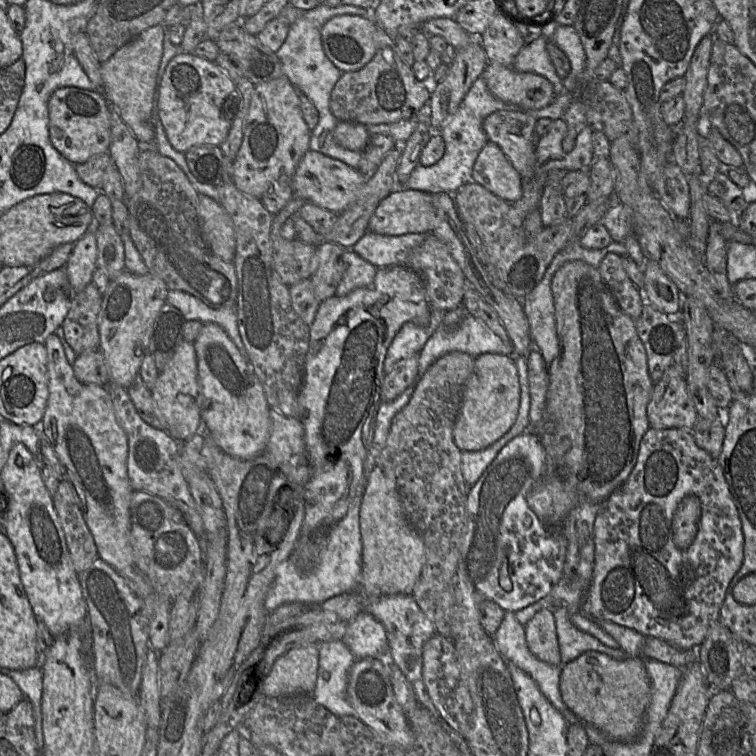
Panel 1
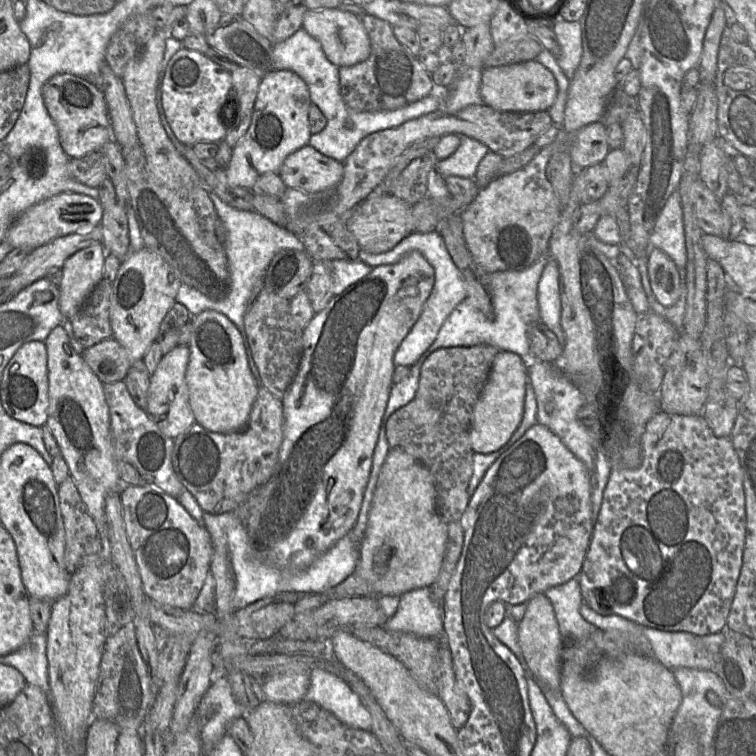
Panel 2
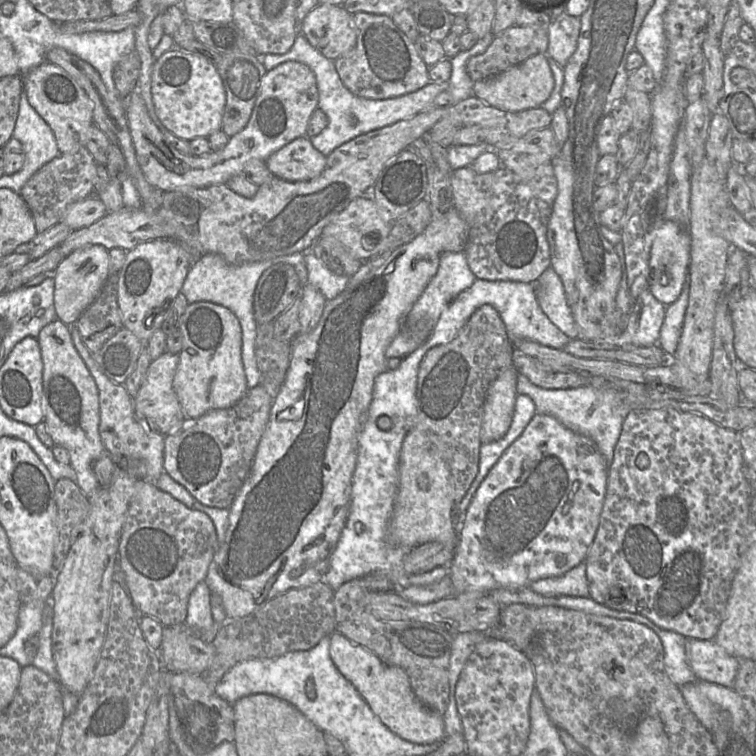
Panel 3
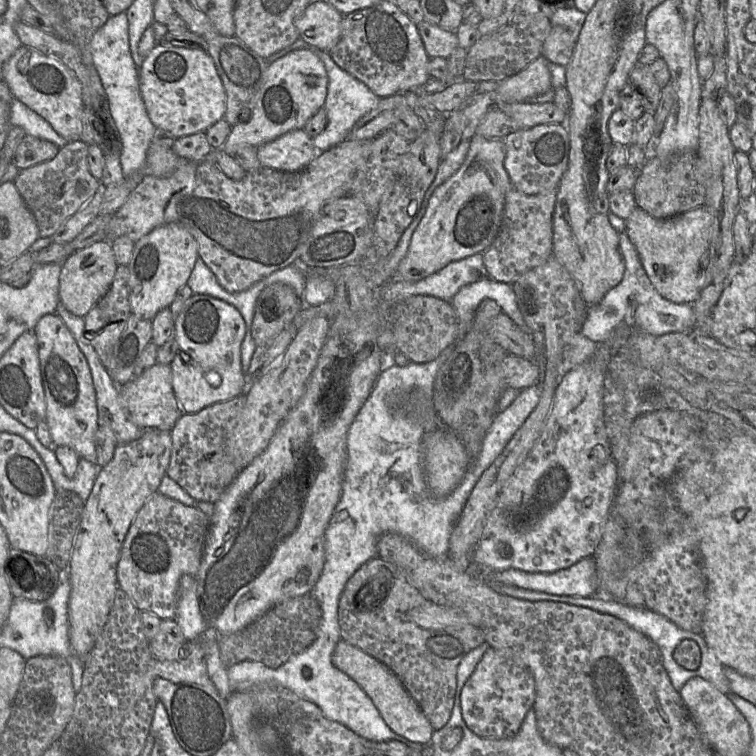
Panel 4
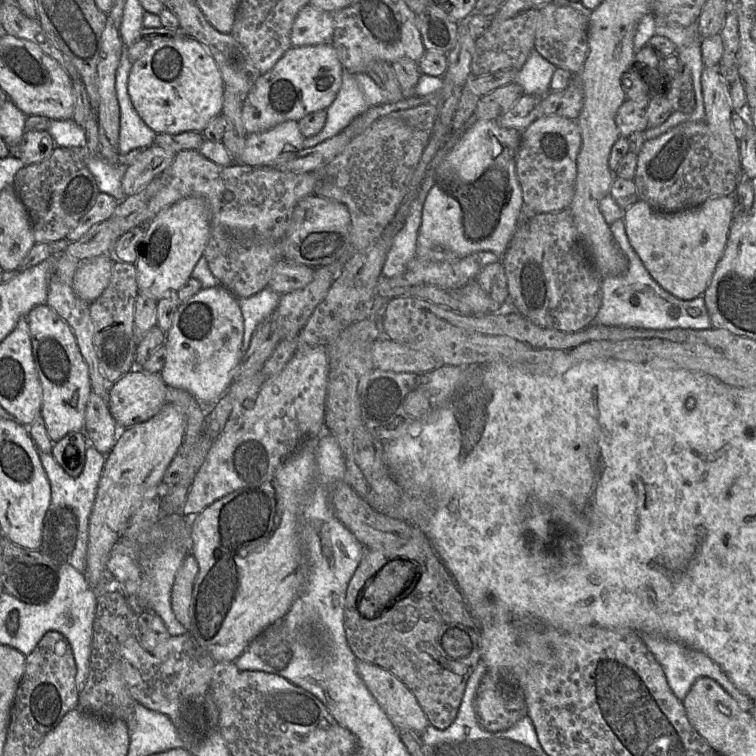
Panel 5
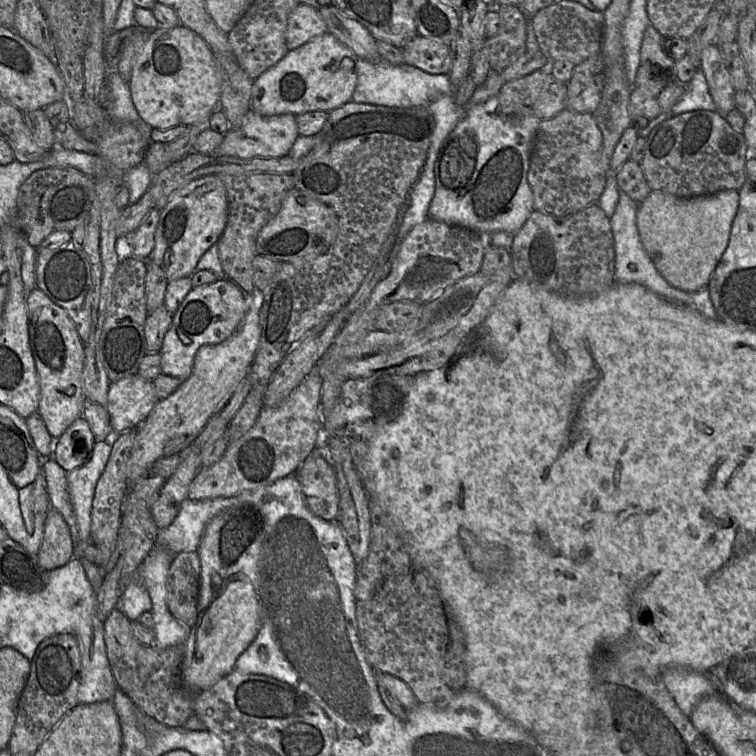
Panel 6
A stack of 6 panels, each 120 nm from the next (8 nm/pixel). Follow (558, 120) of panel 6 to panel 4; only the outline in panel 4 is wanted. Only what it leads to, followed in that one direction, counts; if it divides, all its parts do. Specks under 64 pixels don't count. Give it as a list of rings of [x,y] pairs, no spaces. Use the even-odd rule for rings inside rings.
[[[565,123],[541,124],[520,129],[506,135],[502,140],[506,151],[504,168],[513,187],[528,195],[557,190],[567,169],[570,151],[569,133]]]

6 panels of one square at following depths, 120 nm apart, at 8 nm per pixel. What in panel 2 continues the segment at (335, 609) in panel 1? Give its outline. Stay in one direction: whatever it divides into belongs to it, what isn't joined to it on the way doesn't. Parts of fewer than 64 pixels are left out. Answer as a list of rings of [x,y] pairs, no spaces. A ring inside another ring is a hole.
[[[390,448],[377,479],[354,572],[368,583],[371,596],[375,597],[400,597],[405,592],[430,587],[440,572],[447,539],[448,528],[436,508],[435,483],[430,470],[402,448]]]

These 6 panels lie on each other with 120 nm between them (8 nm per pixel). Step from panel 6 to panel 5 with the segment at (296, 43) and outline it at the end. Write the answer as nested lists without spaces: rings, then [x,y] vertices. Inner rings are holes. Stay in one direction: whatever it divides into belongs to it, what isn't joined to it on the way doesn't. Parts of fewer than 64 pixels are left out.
[[[310,3],[297,14],[291,31],[292,46],[318,45],[330,42],[334,33],[333,13]]]

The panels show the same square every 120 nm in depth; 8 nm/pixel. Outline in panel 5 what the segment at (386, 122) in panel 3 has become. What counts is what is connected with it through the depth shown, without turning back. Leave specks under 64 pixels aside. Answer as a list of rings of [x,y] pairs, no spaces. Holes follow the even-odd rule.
[[[344,69],[342,85],[337,97],[326,109],[326,123],[318,134],[304,139],[304,149],[314,147],[336,136],[369,107],[355,78],[355,74]]]

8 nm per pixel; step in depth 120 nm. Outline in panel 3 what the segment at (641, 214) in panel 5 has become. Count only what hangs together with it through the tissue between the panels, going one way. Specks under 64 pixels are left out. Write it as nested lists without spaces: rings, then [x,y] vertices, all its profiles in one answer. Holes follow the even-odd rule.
[[[663,221],[655,232],[649,258],[649,290],[668,306],[675,302],[689,277],[691,236],[687,229],[672,221]]]

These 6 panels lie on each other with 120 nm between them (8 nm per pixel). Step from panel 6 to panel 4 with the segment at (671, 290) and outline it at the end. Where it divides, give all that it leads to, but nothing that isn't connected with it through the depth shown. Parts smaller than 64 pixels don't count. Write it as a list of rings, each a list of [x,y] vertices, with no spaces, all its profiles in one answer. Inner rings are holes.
[[[627,233],[618,234],[619,248],[625,263],[621,282],[610,289],[602,300],[587,307],[581,333],[595,343],[605,340],[610,333],[623,323],[627,311],[633,311],[634,331],[643,331],[651,335],[694,330],[695,316],[692,304],[676,304],[663,298],[650,282],[639,254],[631,243]]]

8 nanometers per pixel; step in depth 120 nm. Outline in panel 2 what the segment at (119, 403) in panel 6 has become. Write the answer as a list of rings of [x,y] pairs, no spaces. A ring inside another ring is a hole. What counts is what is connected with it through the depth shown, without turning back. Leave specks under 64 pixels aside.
[[[177,346],[163,355],[156,371],[150,376],[146,412],[159,429],[168,437],[175,439],[196,423],[189,404],[189,389],[186,383],[186,370],[190,358],[188,346]]]

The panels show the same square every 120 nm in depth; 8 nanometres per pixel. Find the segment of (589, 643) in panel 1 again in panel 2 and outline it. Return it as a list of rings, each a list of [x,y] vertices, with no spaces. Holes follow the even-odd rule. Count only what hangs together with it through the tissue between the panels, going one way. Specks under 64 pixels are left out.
[[[578,577],[549,588],[544,595],[553,606],[564,644],[585,640],[597,629],[580,615],[583,597]]]

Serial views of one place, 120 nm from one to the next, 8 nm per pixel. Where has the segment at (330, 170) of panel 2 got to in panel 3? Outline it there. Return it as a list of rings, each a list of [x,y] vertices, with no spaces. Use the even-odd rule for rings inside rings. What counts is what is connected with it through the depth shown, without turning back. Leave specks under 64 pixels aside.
[[[310,138],[294,139],[271,154],[265,163],[272,175],[290,182],[318,177],[326,165],[326,156],[312,145]]]

